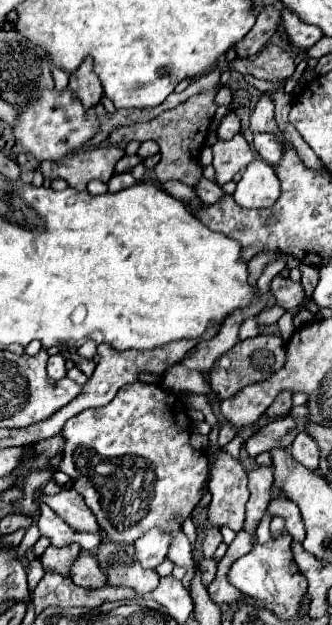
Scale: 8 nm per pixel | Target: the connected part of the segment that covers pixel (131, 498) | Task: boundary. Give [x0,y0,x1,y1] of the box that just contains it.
[58,381,208,587]

